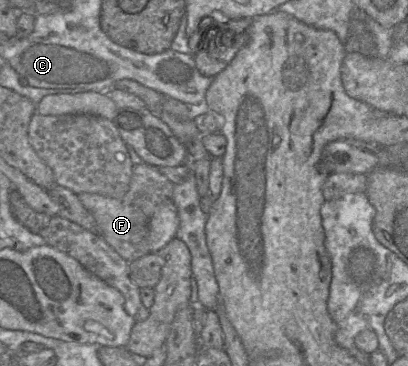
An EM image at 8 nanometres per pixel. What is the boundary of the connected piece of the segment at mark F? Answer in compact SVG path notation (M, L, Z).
M143 162L134 165L129 190L122 198L110 198L94 193L81 193L78 197L93 215L96 232L130 263L151 253L149 223L158 206L172 200L173 187L174 184L158 168Z

